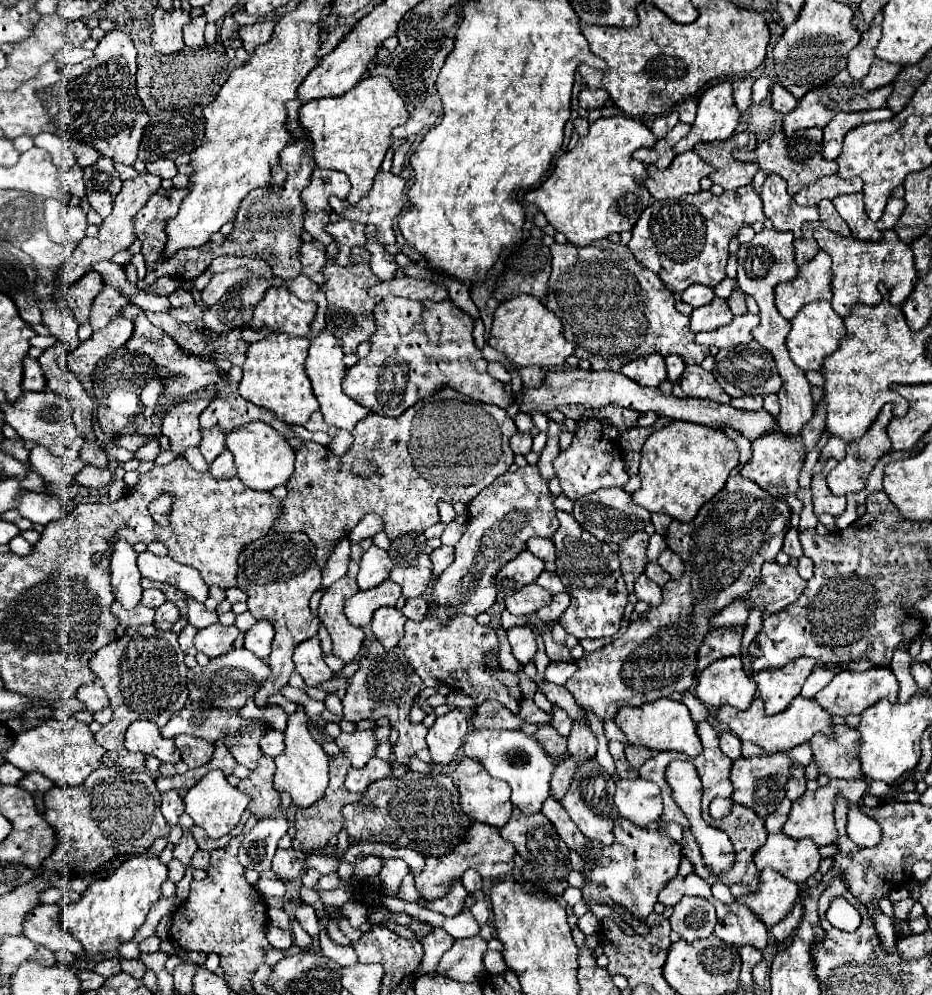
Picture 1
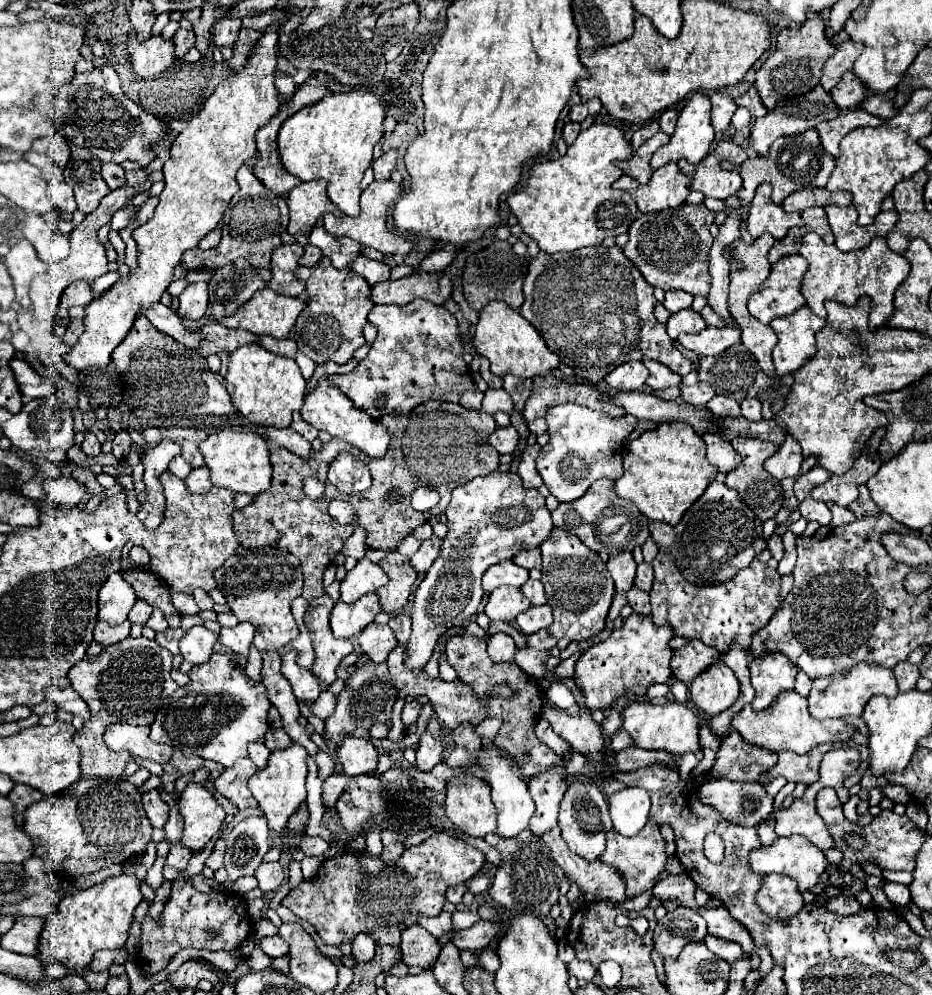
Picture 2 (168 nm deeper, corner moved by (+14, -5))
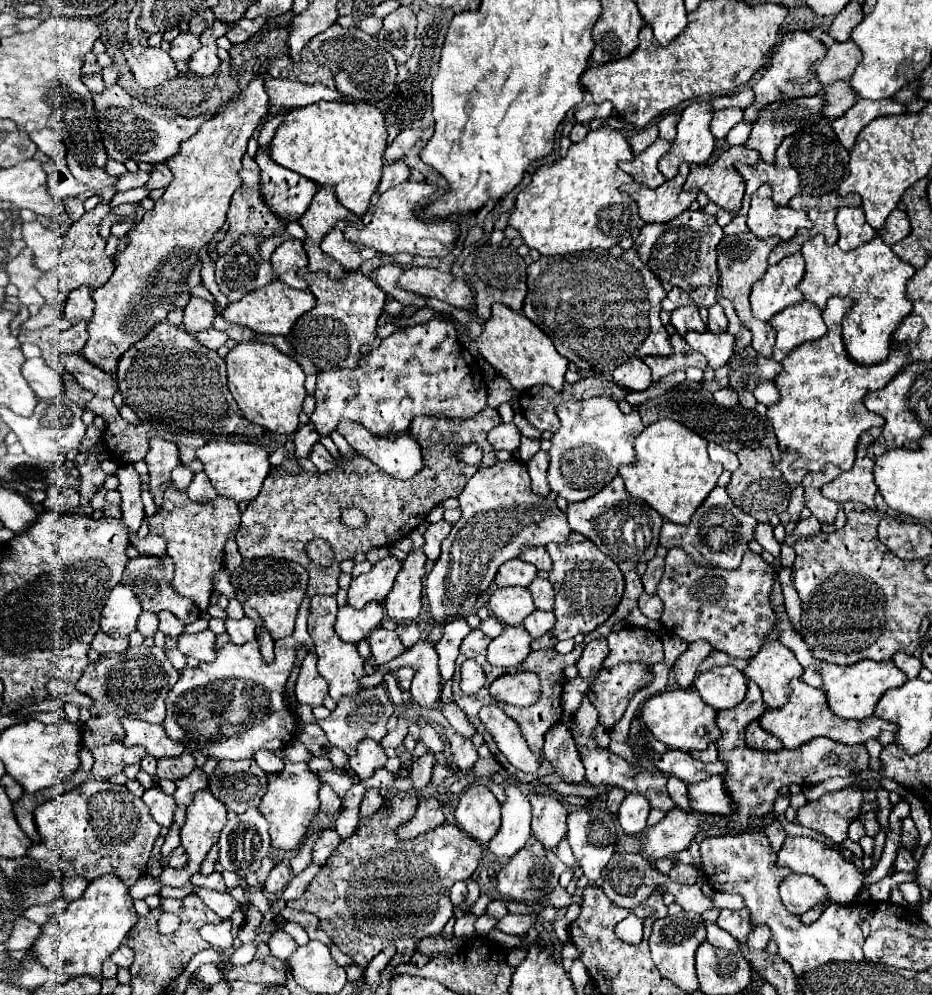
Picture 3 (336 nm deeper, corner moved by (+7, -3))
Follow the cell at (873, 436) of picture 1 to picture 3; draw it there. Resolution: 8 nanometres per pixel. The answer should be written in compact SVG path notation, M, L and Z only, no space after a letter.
M871 432L861 436L861 440L857 444L855 466L849 472L841 472L833 482L829 482L821 488L825 498L831 498L839 504L843 504L847 500L855 500L855 502L861 502L875 510L873 496L877 492L877 486L873 482L873 460L869 460L865 456L865 450L873 442L875 436L877 434L871 434Z

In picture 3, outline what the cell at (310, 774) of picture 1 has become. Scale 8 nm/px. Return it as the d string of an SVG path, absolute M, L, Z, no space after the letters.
M285 762L285 770L279 774L267 774L267 780L269 780L269 788L259 804L259 812L269 822L271 846L283 852L293 852L297 846L301 846L313 818L319 812L317 790L321 782L317 780L317 774L313 774L303 762L299 764Z

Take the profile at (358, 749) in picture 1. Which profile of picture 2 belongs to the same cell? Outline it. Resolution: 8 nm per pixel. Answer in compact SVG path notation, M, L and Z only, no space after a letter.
M348 736L338 748L338 758L340 758L344 774L358 776L358 774L368 774L376 770L378 754L370 740Z

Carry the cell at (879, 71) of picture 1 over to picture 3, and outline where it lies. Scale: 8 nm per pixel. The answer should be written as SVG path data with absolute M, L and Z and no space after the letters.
M839 80L827 88L823 88L823 98L825 98L825 104L823 104L823 116L833 120L833 118L839 118L843 116L843 112L847 112L855 102L855 94L853 94L853 88L849 88L851 84L845 82L845 80Z

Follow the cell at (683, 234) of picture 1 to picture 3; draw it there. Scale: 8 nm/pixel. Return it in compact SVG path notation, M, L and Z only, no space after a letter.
M687 210L667 224L645 224L639 238L633 242L633 250L639 258L657 274L659 280L667 280L671 286L683 288L695 306L711 308L717 302L719 274L717 274L717 244L723 238L723 230L715 216L701 210Z

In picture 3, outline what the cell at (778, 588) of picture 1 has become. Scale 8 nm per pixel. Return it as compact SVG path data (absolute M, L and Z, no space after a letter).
M671 548L657 588L657 596L665 604L661 626L679 638L685 638L687 644L707 640L715 650L723 650L731 658L749 660L761 650L765 638L775 628L775 612L769 600L771 586L773 568L757 552L747 550L737 570L713 570L695 564L681 548Z

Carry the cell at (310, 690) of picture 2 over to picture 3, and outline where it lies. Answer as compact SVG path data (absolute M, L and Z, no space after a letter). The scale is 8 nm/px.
M309 652L301 664L301 672L295 684L295 696L299 704L321 706L327 696L327 682L319 676L315 664L317 664L317 656L315 652Z

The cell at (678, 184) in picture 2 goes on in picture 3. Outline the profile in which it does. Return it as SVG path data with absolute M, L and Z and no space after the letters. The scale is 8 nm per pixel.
M681 164L679 174L655 190L647 188L647 186L639 186L637 182L633 182L631 186L627 184L623 190L635 198L635 202L639 206L639 216L643 218L643 222L661 224L661 222L673 220L675 216L685 212L696 199L697 192L683 191L683 184L685 184L689 172L691 172L691 166Z

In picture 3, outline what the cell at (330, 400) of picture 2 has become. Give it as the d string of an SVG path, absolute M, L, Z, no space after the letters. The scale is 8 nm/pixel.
M343 420L337 432L341 432L345 440L361 456L375 462L383 472L389 472L389 476L395 476L399 480L409 480L411 476L415 476L415 472L423 468L421 448L407 432L401 434L399 438L385 440L351 420Z

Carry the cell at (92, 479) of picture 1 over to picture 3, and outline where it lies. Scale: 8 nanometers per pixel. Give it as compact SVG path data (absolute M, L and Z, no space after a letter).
M53 486L47 490L47 500L45 506L49 510L59 510L59 512L69 512L79 506L79 492L77 488L63 488L63 486Z

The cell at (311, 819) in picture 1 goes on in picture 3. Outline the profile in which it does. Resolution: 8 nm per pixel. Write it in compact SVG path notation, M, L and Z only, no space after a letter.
M321 830L319 838L313 844L313 862L323 866L339 842L341 842L341 838L335 830Z

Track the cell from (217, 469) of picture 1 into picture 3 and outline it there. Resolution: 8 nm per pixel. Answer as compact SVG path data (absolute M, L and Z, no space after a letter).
M199 472L195 474L189 490L187 490L187 496L193 500L193 502L211 502L217 498L217 492L215 488L211 486L209 478L205 476L205 472Z

